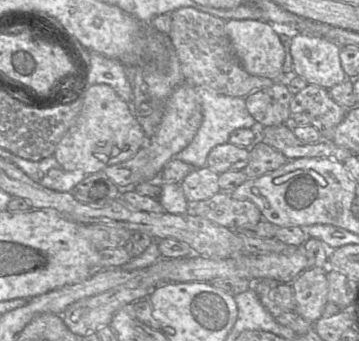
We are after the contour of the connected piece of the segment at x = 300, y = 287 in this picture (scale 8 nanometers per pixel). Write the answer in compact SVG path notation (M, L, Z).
M310 267L303 271L291 286L295 298L295 311L304 319L315 323L328 302L327 270Z

